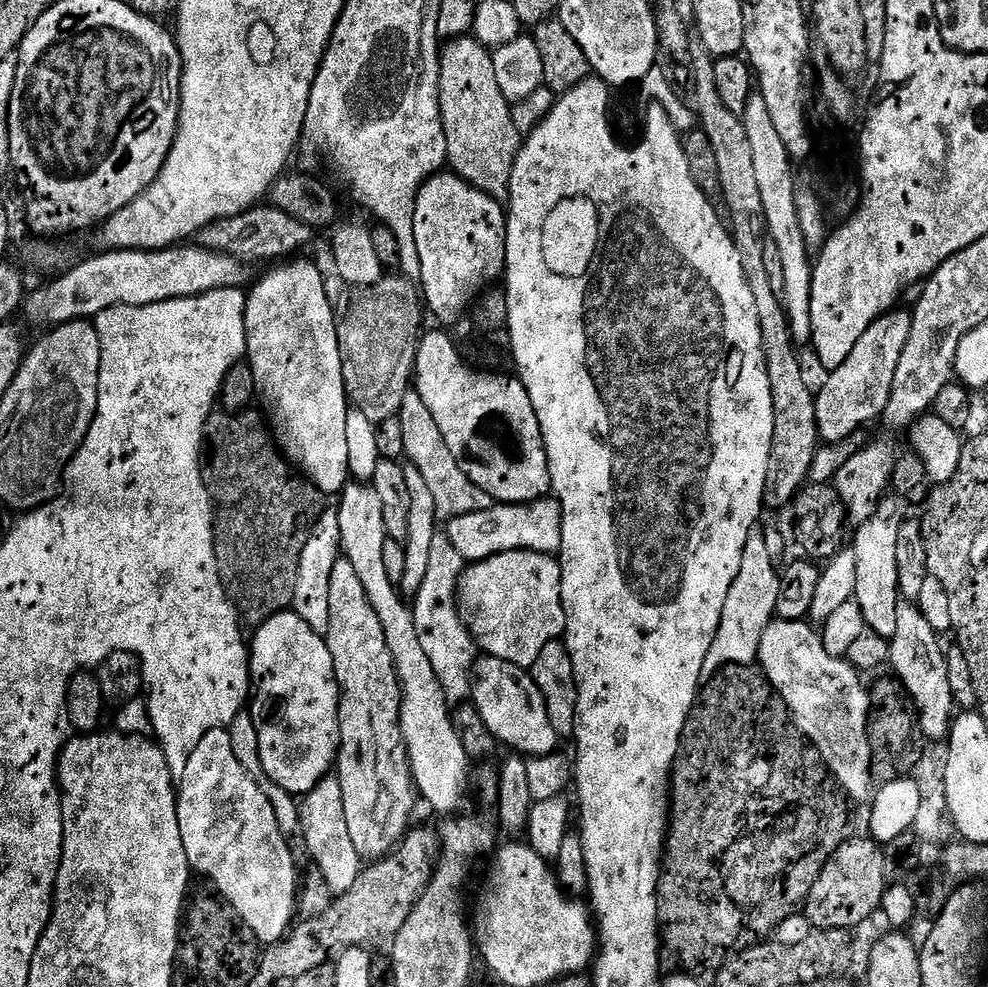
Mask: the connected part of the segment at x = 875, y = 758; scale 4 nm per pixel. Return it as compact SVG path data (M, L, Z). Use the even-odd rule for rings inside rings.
M889 678L871 685L868 737L872 751L872 775L877 781L899 780L912 774L920 760L920 717L916 715L916 704L899 680Z

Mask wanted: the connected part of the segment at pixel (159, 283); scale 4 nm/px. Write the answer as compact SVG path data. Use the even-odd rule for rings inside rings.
M173 246L155 250L122 248L101 251L101 256L92 256L89 260L82 261L81 264L73 263L67 271L53 279L56 280L53 284L38 289L33 296L31 293L22 305L22 312L25 312L36 324L55 326L69 324L72 320L92 320L98 314L102 314L102 310L114 306L150 306L154 302L179 301L187 296L201 296L223 288L244 288L253 279L252 272L248 269L251 267L245 261L209 248L186 247L188 246Z

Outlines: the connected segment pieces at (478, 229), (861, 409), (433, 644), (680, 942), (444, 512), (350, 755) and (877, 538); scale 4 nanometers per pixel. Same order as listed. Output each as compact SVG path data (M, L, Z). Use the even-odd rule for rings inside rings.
M441 170L420 187L416 194L414 220L410 224L410 233L414 235L417 246L415 250L421 258L422 300L430 311L436 315L437 325L456 324L466 309L492 284L499 281L504 274L506 262L506 226L508 218L506 208L501 201L484 192L479 192L465 180L448 170Z
M889 311L873 322L858 338L858 346L850 350L850 358L842 362L842 366L831 369L824 380L824 385L818 388L815 393L816 398L816 425L820 431L821 441L825 445L837 444L839 440L844 440L847 436L853 436L861 431L871 420L879 421L886 410L886 402L890 402L890 390L894 382L894 370L898 370L898 358L902 358L902 350L906 346L906 338L910 338L910 326L912 325L911 315L907 311Z
M437 532L430 546L425 581L412 602L412 617L418 638L450 704L460 704L469 699L472 673L478 658L475 640L461 622L456 608L456 588L465 567L466 562L450 542L448 534Z
M728 664L724 668L719 668L714 678L703 681L700 691L696 694L696 705L692 708L682 730L676 760L672 763L670 819L664 842L660 881L656 891L662 944L667 951L669 948L680 959L680 964L684 967L681 969L719 969L725 960L771 937L782 921L797 915L807 900L814 882L818 882L818 874L822 874L826 862L835 854L838 846L842 846L844 841L849 839L848 804L850 805L849 797L845 795L840 783L832 777L819 750L802 735L800 727L792 721L792 713L788 711L784 699L768 681L768 675L763 668L756 664Z
M415 390L408 391L406 398L402 398L398 417L401 420L402 435L405 439L404 456L407 463L416 468L422 474L422 479L426 481L426 486L434 497L437 517L451 518L462 514L474 514L478 510L486 510L492 507L494 503L492 497L488 496L474 482L470 482L470 478L462 470L462 466L458 466L454 454L450 454L450 446L446 446L446 438L442 438L442 430L438 430L438 422L434 422L434 414L430 414L430 410L426 410L426 402L422 402L422 398Z
M343 558L336 561L334 574L330 574L330 626L326 633L330 658L334 658L334 674L340 687L340 752L336 755L334 765L334 779L342 786L342 807L346 813L346 827L350 833L350 839L354 841L354 850L358 850L361 861L375 862L384 859L397 847L404 839L410 828L408 819L412 816L412 811L418 805L418 793L416 783L412 781L412 767L408 761L408 751L406 742L402 734L400 725L400 679L394 666L394 658L390 654L390 646L386 646L386 634L382 630L382 622L378 622L378 614L374 614L374 606L370 606L370 598L366 598L366 590L362 587L362 581L354 571L354 566Z
M891 499L880 501L878 510L874 510L874 518L855 529L856 541L850 544L857 559L856 605L862 610L867 631L885 638L891 638L898 630L898 606L902 602L898 586L898 530L902 515L895 504L897 501Z

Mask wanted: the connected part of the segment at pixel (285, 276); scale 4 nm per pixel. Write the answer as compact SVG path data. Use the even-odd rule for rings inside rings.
M304 258L277 263L273 272L266 273L260 281L257 279L251 285L253 288L247 293L244 315L248 339L246 362L252 367L256 394L259 403L264 403L262 408L277 448L318 491L332 498L343 492L350 482L346 447L346 418L350 401L342 378L334 300L328 297L328 288L324 285L319 266L300 259Z

